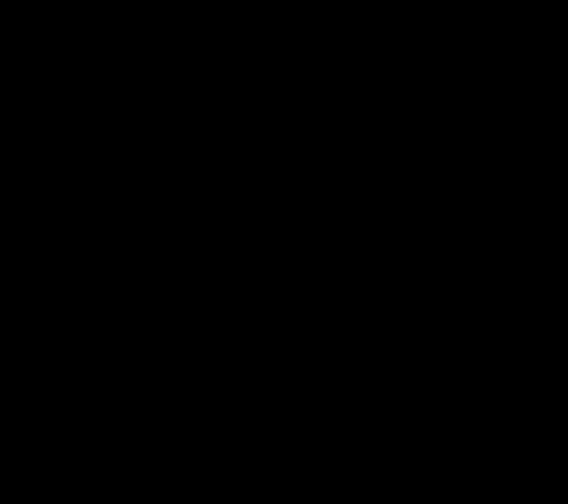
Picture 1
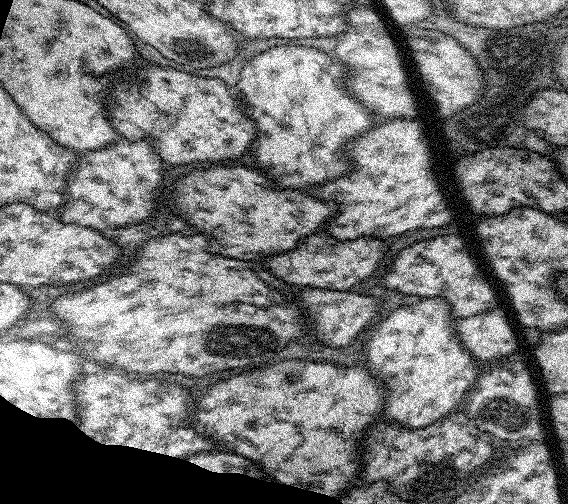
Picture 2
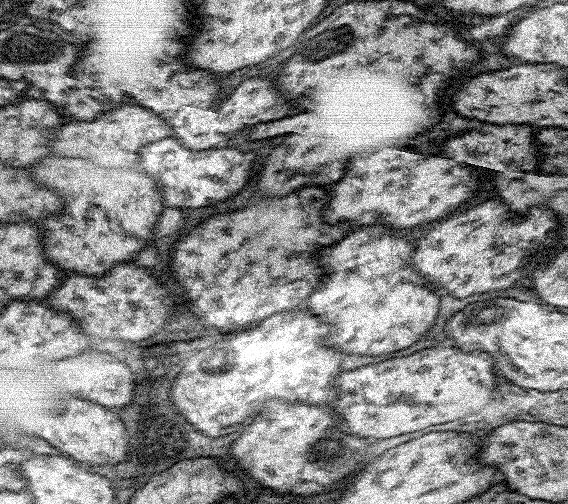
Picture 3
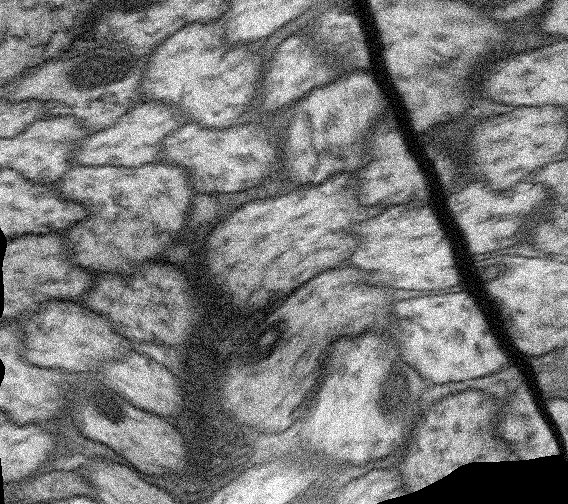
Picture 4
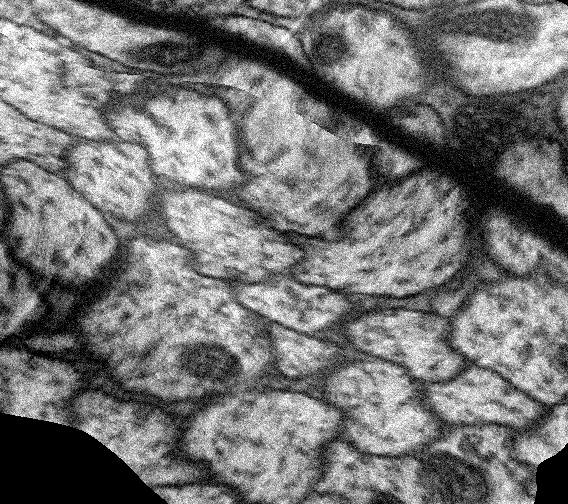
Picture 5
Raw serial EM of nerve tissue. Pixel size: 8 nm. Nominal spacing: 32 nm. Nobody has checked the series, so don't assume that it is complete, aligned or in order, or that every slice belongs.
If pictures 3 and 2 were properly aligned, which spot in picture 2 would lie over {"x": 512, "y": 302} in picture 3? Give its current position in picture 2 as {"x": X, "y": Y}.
{"x": 167, "y": 52}

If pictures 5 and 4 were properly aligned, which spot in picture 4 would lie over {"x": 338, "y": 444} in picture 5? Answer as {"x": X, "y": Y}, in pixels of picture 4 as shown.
{"x": 214, "y": 15}

